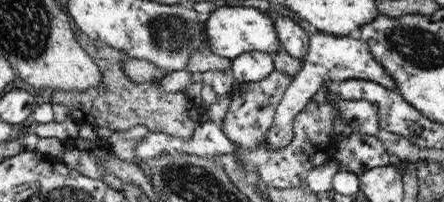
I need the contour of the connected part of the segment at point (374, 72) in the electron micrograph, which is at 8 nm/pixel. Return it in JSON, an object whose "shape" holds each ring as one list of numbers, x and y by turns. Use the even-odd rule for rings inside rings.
{"shape":[[312,30,309,32,309,49,300,73,288,85,275,111,272,127,266,131,266,137,262,139,262,146,270,146,274,150,281,150,294,137,294,118,297,113,305,109,305,105,314,93,324,85,324,83,334,83,348,81,348,79,364,79,382,84,386,88,395,91,395,83,386,74,370,53,369,47,357,35,332,35,324,32]]}

